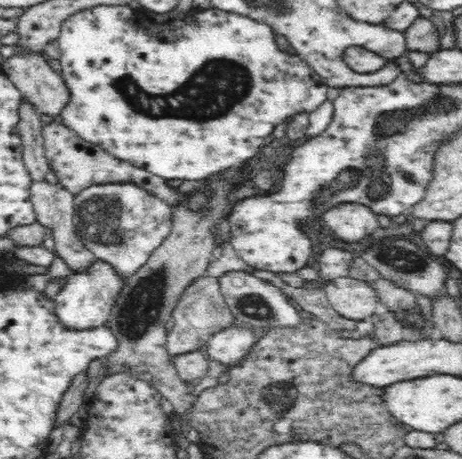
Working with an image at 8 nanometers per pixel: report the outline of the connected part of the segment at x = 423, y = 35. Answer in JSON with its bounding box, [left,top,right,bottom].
[405,18,443,58]

